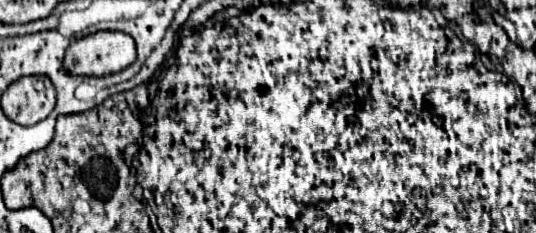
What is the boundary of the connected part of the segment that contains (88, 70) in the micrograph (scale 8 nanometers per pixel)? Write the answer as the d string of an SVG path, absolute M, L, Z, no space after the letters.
M95 32L69 44L63 68L73 76L109 76L137 58L135 42L125 32Z

